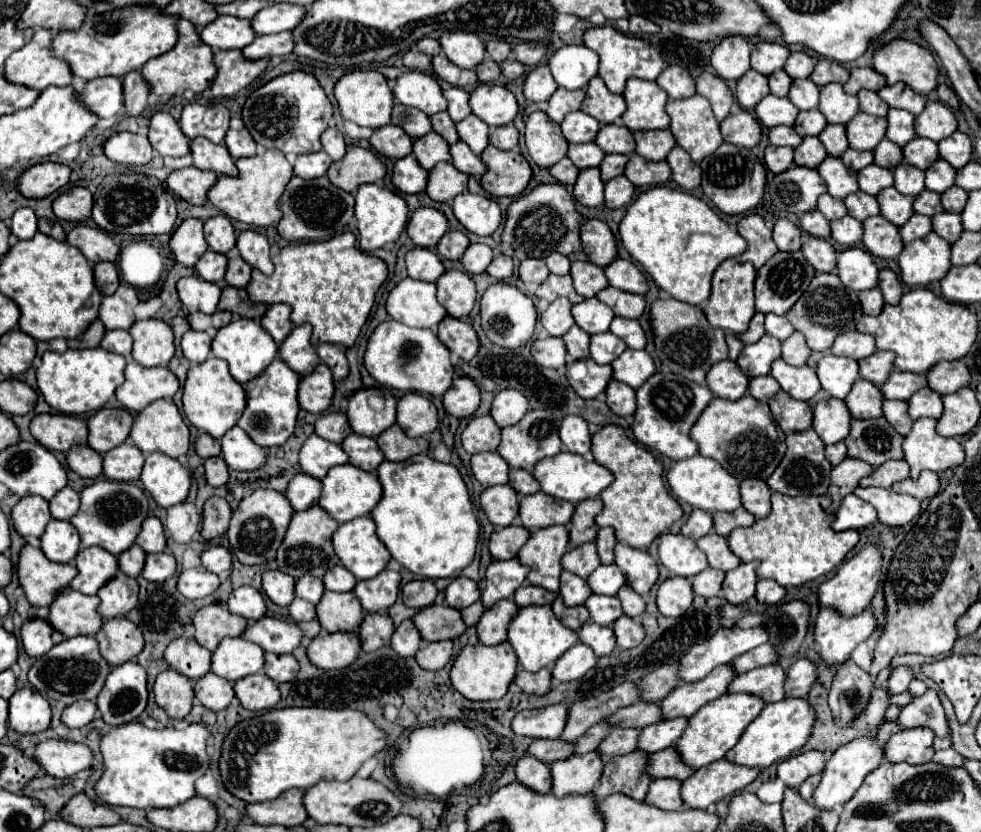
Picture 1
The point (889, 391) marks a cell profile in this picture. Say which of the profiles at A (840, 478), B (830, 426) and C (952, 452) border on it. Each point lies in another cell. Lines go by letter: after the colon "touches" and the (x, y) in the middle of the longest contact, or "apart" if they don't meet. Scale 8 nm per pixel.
A: apart
B: apart
C: apart

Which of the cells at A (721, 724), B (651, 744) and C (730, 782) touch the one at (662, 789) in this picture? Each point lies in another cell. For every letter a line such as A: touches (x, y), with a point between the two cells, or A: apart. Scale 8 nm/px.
A: apart
B: apart
C: touches (681, 796)

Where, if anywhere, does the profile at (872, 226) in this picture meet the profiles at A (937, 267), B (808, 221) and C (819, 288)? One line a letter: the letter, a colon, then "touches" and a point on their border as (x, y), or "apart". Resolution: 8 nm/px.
A: touches (900, 251)
B: apart
C: apart

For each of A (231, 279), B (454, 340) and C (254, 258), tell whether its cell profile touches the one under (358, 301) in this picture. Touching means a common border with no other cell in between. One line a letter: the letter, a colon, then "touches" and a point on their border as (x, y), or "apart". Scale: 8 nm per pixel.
A: touches (250, 278)
B: apart
C: touches (263, 272)

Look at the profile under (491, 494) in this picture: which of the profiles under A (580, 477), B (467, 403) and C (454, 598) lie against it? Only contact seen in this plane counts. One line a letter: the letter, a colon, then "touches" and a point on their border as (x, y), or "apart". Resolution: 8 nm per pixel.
A: apart
B: apart
C: apart

